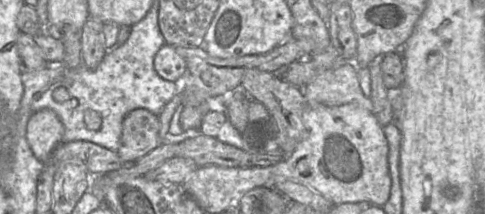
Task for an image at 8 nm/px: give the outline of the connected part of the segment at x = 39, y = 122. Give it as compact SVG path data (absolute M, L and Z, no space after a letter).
M50 109L34 113L26 125L25 137L34 156L46 163L60 145L64 127L58 116Z

